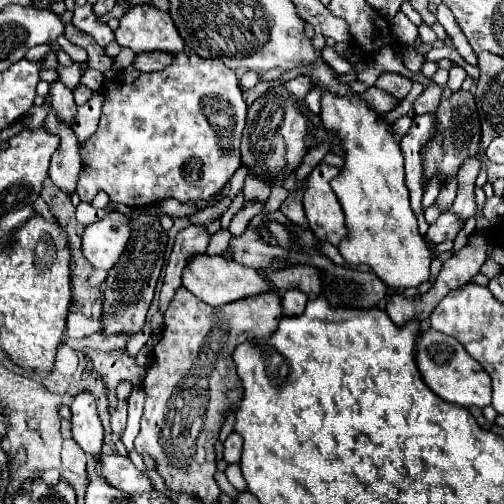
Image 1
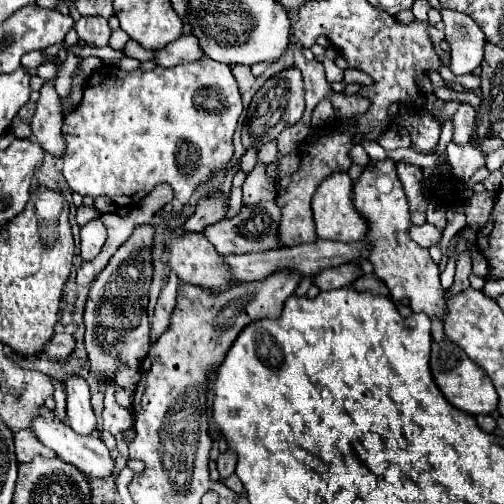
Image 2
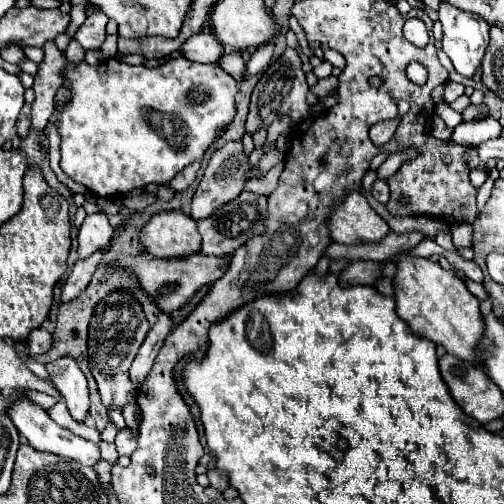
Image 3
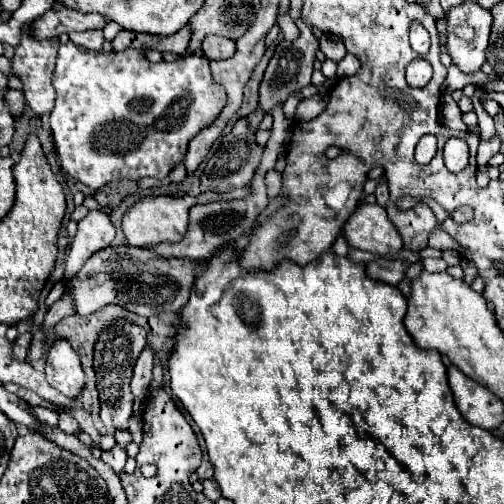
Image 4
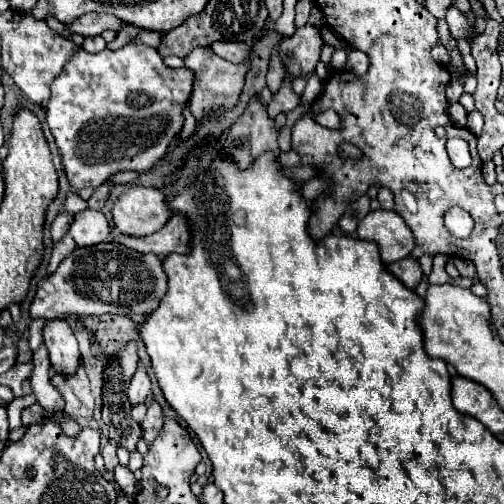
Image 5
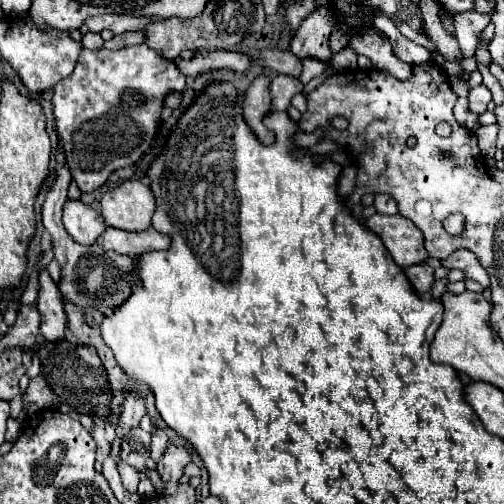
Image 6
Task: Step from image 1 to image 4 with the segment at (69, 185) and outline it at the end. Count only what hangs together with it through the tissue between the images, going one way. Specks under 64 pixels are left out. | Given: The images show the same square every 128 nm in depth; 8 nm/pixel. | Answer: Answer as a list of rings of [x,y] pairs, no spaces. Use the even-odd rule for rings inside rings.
[[[28,26],[22,28],[22,42],[16,46],[16,56],[12,58],[12,68],[24,84],[24,96],[36,116],[44,116],[54,108],[54,88],[52,88],[52,72],[56,66],[56,52],[58,52],[58,38],[52,40],[34,40],[28,32]]]

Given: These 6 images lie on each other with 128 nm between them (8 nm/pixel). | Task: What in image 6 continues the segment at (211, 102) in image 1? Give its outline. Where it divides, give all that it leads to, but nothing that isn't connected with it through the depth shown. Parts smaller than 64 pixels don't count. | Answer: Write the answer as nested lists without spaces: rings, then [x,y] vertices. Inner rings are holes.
[[[146,44],[126,46],[122,50],[84,50],[74,72],[60,80],[52,90],[56,132],[60,136],[62,148],[66,152],[66,162],[72,172],[74,182],[82,192],[92,192],[100,188],[114,170],[136,164],[144,152],[148,152],[154,144],[154,136],[162,122],[162,106],[164,98],[170,92],[184,92],[186,76],[174,66],[174,62],[164,60],[158,52],[148,48]]]

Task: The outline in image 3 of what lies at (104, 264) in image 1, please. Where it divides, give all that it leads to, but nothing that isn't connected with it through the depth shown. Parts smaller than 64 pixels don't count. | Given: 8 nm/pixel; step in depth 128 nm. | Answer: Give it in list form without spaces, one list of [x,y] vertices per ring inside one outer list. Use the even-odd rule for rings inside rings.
[[[90,214],[80,226],[78,232],[78,256],[88,258],[94,252],[106,248],[106,244],[112,238],[112,226],[106,218],[106,214]]]

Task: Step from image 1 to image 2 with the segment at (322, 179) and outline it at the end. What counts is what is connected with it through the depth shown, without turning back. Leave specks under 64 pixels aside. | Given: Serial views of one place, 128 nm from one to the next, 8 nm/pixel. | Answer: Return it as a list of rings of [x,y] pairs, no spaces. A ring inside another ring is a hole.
[[[344,172],[330,174],[326,180],[322,180],[322,184],[312,196],[312,212],[314,212],[318,238],[338,240],[338,242],[358,242],[366,236],[366,230],[368,230],[366,220],[362,220],[362,216],[354,210],[350,190],[352,190],[352,180]]]

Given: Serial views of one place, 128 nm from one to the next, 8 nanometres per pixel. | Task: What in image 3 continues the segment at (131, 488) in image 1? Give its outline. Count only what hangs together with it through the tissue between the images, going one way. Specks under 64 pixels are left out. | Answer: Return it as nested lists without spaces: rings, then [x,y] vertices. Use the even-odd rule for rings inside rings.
[[[18,400],[18,402],[14,402],[14,406],[8,410],[8,416],[14,420],[14,426],[18,428],[18,432],[28,438],[28,442],[30,442],[30,446],[32,446],[34,450],[58,454],[58,456],[76,460],[76,462],[80,462],[80,464],[84,464],[84,466],[96,466],[96,462],[100,460],[100,448],[98,448],[98,444],[94,444],[94,442],[90,442],[90,440],[84,440],[84,438],[72,434],[68,428],[58,426],[58,424],[46,414],[44,408],[40,408],[38,404],[34,404],[34,402],[30,402],[30,400]]]

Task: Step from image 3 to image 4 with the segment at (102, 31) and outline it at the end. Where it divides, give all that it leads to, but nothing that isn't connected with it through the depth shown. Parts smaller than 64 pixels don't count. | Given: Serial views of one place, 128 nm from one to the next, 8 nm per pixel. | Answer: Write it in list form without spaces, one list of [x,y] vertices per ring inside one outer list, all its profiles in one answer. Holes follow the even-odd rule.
[[[88,30],[88,32],[72,32],[70,40],[74,44],[82,44],[88,50],[102,50],[102,30]]]

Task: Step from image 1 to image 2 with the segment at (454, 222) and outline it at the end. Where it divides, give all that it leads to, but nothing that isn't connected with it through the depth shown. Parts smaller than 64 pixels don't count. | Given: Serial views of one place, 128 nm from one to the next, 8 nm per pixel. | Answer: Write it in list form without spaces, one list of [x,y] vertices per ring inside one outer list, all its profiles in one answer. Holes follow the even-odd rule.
[[[426,222],[424,226],[412,226],[410,228],[410,238],[420,246],[430,248],[432,244],[438,244],[442,240],[442,230]]]

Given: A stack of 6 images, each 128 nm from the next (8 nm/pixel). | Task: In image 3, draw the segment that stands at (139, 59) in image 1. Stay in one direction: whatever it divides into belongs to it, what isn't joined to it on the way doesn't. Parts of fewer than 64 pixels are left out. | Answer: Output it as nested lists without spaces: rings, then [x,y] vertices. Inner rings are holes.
[[[198,32],[190,36],[182,46],[180,54],[192,62],[218,62],[220,56],[224,54],[224,48],[216,42],[216,38],[210,32]]]

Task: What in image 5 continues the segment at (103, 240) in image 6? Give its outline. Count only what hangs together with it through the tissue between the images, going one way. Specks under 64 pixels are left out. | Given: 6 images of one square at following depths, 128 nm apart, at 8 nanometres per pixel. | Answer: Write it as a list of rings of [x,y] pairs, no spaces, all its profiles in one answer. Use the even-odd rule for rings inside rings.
[[[174,216],[160,232],[156,232],[152,236],[146,236],[146,238],[120,236],[116,240],[136,252],[142,252],[142,254],[154,252],[160,258],[164,258],[172,252],[188,254],[192,248],[192,232],[190,232],[186,216]]]

